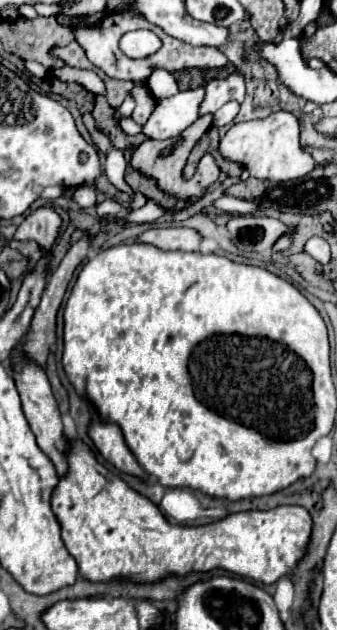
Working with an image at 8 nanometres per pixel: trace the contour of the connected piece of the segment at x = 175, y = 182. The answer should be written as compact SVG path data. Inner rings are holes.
M208 113L208 115L202 115L188 131L182 133L180 139L152 141L152 147L138 147L138 149L134 151L134 155L132 155L132 161L130 161L132 167L142 169L148 177L154 177L154 179L158 181L158 187L160 187L166 195L174 195L174 197L178 199L178 203L176 203L176 207L174 207L176 211L184 209L184 207L190 203L190 199L204 195L204 193L208 191L208 187L210 187L210 185L218 179L218 175L220 175L220 169L218 169L214 157L212 157L212 155L204 155L204 157L200 159L200 163L198 163L198 169L196 169L194 177L192 177L192 179L184 179L184 177L182 177L182 171L184 171L184 167L186 167L186 161L188 161L188 155L190 155L192 147L194 147L196 141L210 129L210 125L212 125L212 115L210 115L210 113ZM166 147L172 147L172 153L166 155L166 157L162 157L160 151L166 149Z

